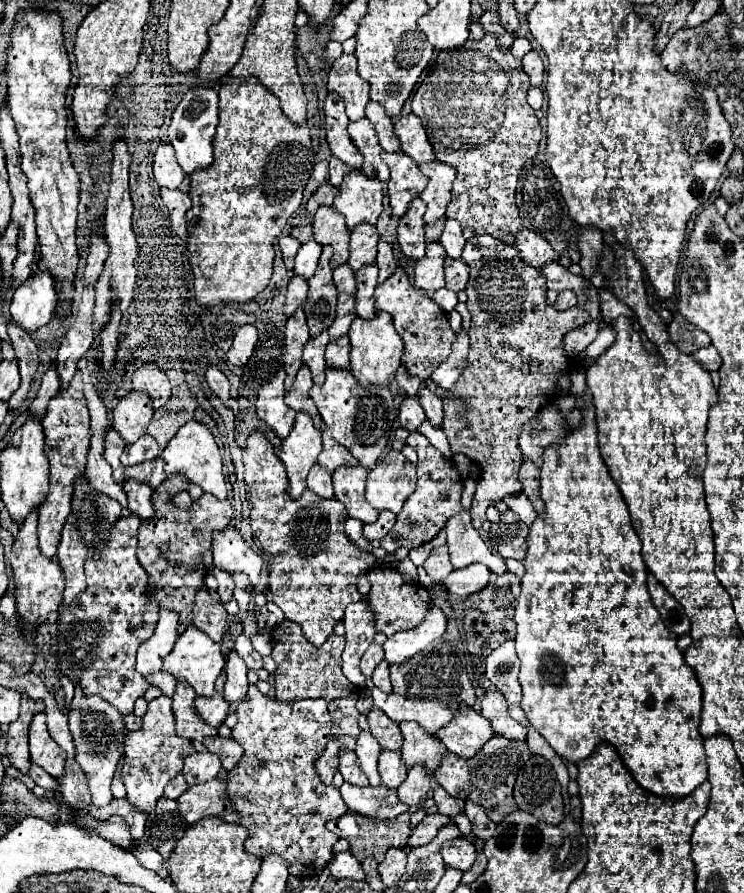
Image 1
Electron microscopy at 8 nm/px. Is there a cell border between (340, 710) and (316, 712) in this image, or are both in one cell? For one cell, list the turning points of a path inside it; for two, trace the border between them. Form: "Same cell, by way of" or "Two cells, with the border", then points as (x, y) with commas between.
Two cells, with the border (279, 700), (287, 703), (294, 703), (306, 698), (323, 698), (327, 702), (331, 720), (331, 738), (330, 741), (327, 743), (326, 749), (322, 752)

